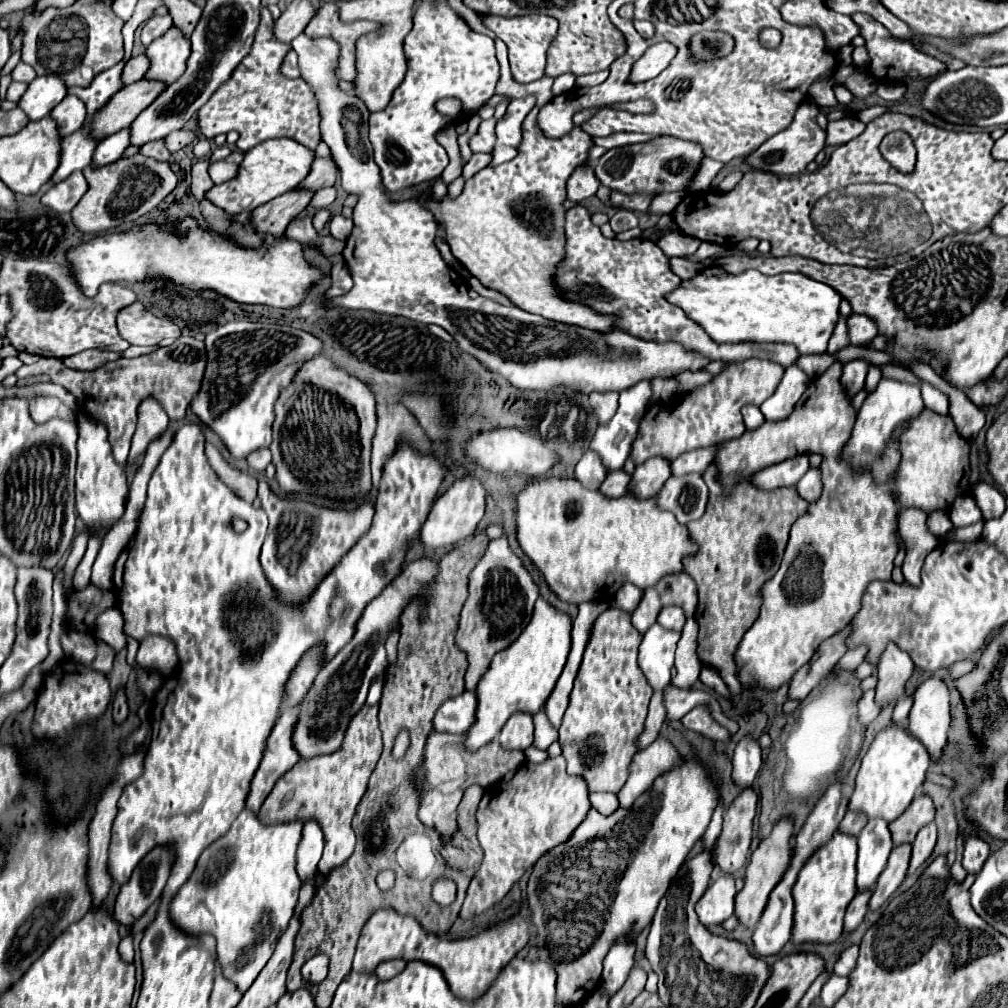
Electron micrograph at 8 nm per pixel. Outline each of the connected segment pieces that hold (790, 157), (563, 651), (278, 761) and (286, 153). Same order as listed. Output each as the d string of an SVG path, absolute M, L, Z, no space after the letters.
M805 101L805 104L797 110L795 114L795 120L789 128L781 130L779 134L771 136L765 144L759 146L759 150L755 154L751 154L745 162L751 166L751 168L757 168L757 170L765 170L765 172L773 172L773 174L779 174L779 176L793 176L793 174L801 174L809 162L815 160L815 156L825 148L825 130L819 126L816 122L818 115L817 104L809 101Z
M541 596L535 602L535 612L521 636L505 650L497 652L491 668L477 684L477 722L465 732L465 746L477 750L491 742L515 712L537 714L559 680L567 654L571 648L571 616L555 606L547 604Z
M297 706L285 708L281 712L277 726L269 736L265 756L253 776L251 792L247 798L247 808L255 814L259 812L263 800L267 798L275 782L281 778L281 774L291 770L301 760L301 754L293 750L293 722L297 722Z
M291 138L265 140L245 152L245 160L241 162L237 178L229 180L225 184L213 186L211 190L205 192L205 198L215 202L215 206L225 210L227 214L253 212L257 206L277 198L279 194L285 194L287 190L297 188L309 174L313 158L315 158L313 150L293 142Z

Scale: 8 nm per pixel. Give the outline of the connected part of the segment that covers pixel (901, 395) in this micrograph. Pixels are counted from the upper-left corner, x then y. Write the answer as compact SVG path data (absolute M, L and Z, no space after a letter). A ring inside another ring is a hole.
M881 378L877 388L865 398L863 406L859 408L851 440L847 442L843 454L849 458L849 462L853 462L855 468L869 468L877 482L885 482L897 470L897 462L899 462L897 446L889 440L895 426L915 418L917 414L921 414L923 408L925 406L921 400L921 390L917 384L909 384L893 378Z

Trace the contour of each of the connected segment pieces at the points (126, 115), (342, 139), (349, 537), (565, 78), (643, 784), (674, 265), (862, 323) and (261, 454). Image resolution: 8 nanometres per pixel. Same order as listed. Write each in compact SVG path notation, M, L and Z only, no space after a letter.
M147 78L121 88L109 104L95 114L91 122L93 136L101 140L125 126L131 126L133 118L137 118L137 114L141 114L141 110L145 110L163 90L165 82L149 82Z
M301 33L293 42L293 50L299 56L299 70L301 78L307 80L319 100L321 108L321 138L331 148L333 160L341 170L341 186L345 192L359 194L359 202L353 208L353 230L347 240L347 246L343 250L345 264L349 266L351 278L355 286L351 292L333 298L329 304L345 306L345 308L365 308L373 312L385 312L395 316L405 316L415 322L423 324L437 324L445 328L459 344L459 348L471 356L475 356L487 370L499 372L503 378L507 378L513 386L525 388L525 390L547 390L553 386L571 386L573 390L579 390L583 394L591 392L621 392L629 386L635 386L641 380L653 380L653 378L675 378L685 370L701 372L711 362L709 358L685 350L677 342L647 342L641 338L635 338L623 330L599 334L587 328L579 326L567 326L561 322L551 322L541 316L529 314L521 308L503 306L499 302L493 302L489 298L475 298L471 300L467 296L465 282L443 262L435 248L435 234L437 234L437 222L433 220L433 214L425 210L423 202L419 198L411 198L405 202L391 202L381 184L381 174L377 164L373 162L373 150L371 142L367 138L369 130L369 110L365 110L365 104L355 94L345 94L337 88L335 78L335 66L337 66L337 54L339 46L331 38L317 38L311 40L305 33Z
M263 478L259 480L259 498L261 508L269 516L269 532L261 550L261 564L277 596L287 602L305 600L325 578L325 574L339 562L339 558L345 556L353 544L369 530L375 514L375 504L369 498L353 512L279 498L271 492Z
M563 74L557 78L555 78L553 86L552 86L552 93L554 96L563 94L572 90L575 85L576 77L573 74Z
M657 736L645 750L639 750L631 762L629 780L617 794L621 808L629 808L641 792L651 788L653 780L659 774L671 770L679 762L681 756L677 754L675 746L667 738Z
M669 258L669 266L681 280L689 280L699 270L703 270L703 264L695 264L695 262L689 262L685 258Z
M851 314L847 318L849 324L849 338L853 346L865 346L877 336L877 324L863 314Z
M267 448L265 450L257 450L257 452L251 452L247 456L247 462L249 462L249 466L255 472L265 472L265 468L271 464L271 452Z

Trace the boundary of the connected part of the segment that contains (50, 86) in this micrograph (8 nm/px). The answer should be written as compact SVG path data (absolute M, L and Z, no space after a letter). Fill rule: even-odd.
M37 76L23 94L19 108L29 120L41 120L67 96L67 86L57 76Z

